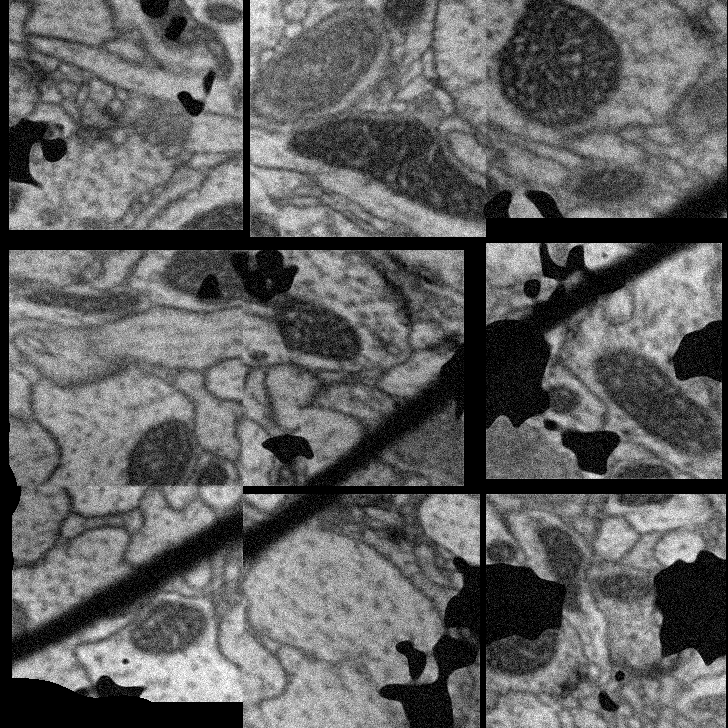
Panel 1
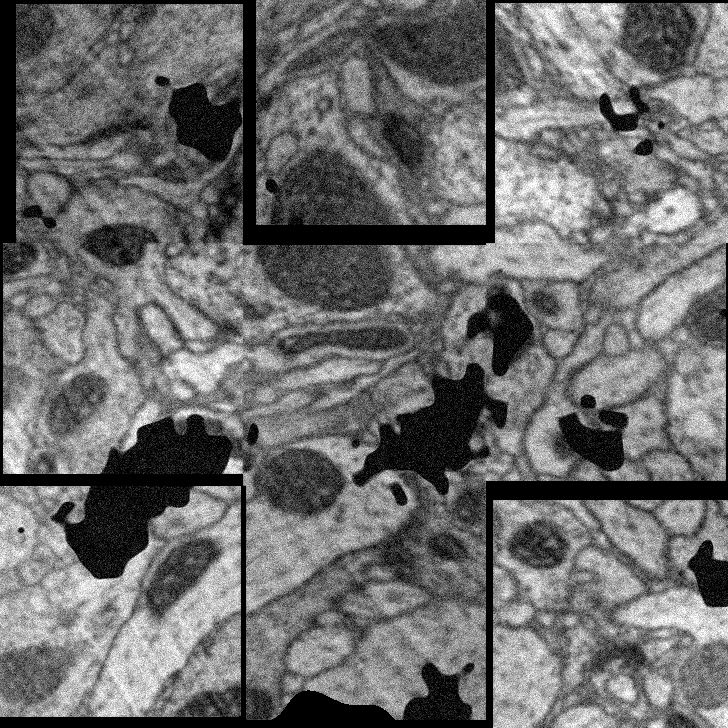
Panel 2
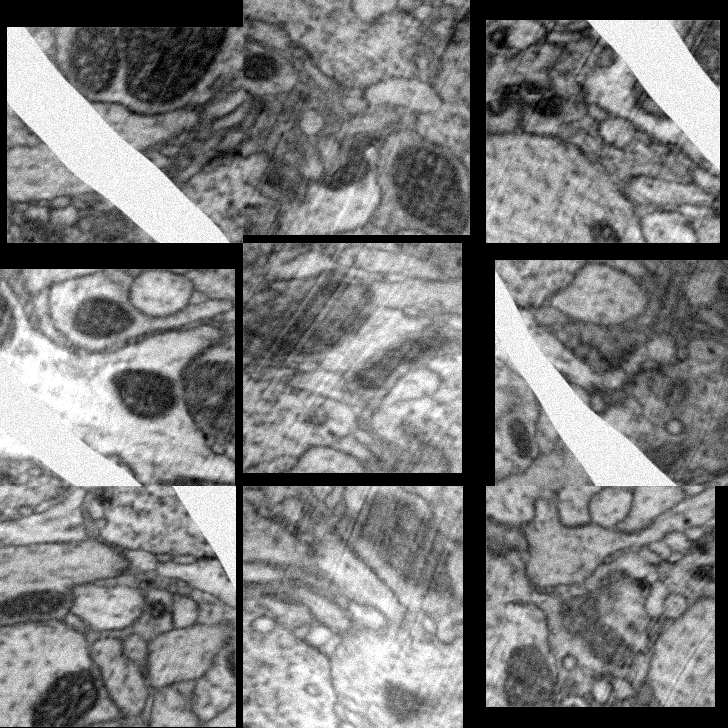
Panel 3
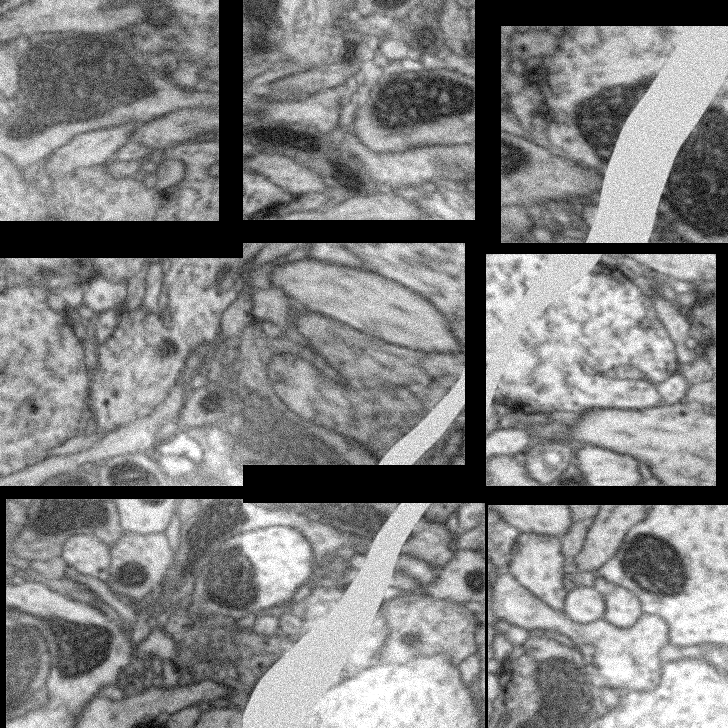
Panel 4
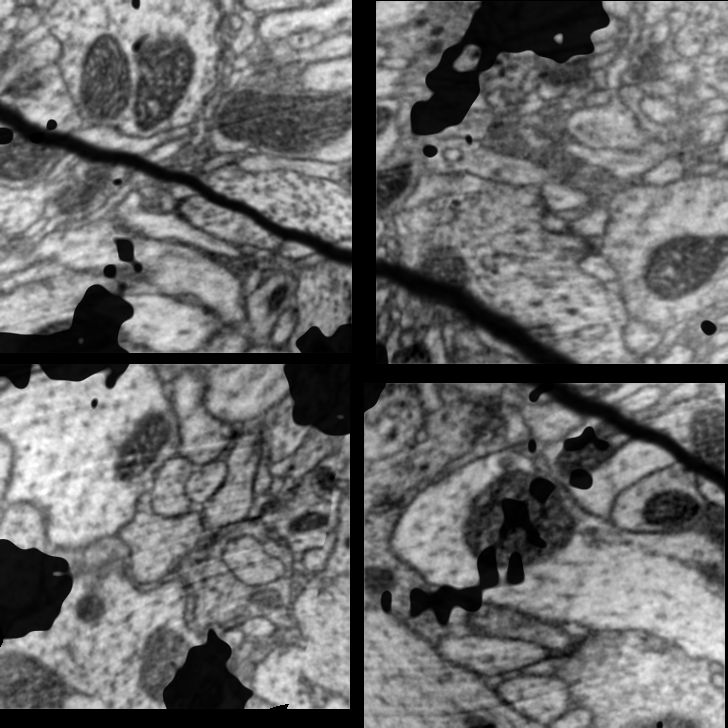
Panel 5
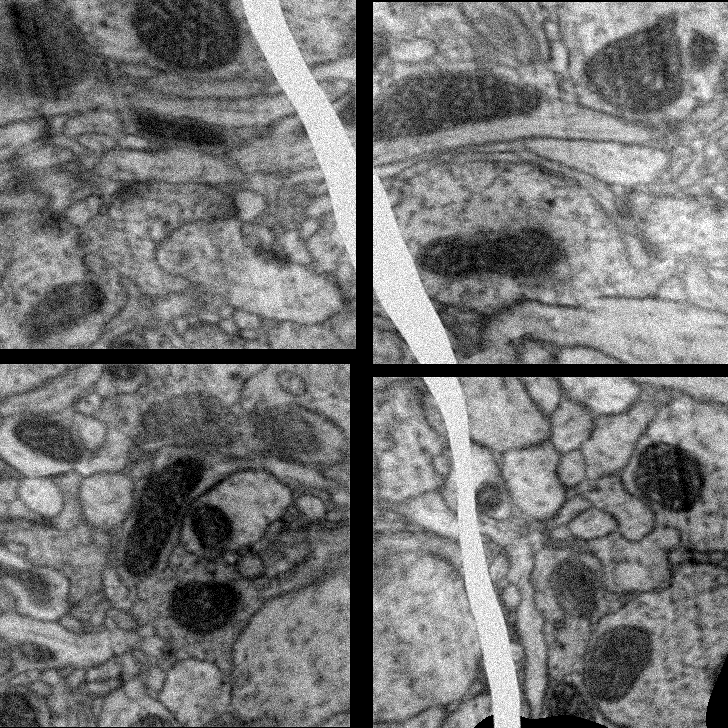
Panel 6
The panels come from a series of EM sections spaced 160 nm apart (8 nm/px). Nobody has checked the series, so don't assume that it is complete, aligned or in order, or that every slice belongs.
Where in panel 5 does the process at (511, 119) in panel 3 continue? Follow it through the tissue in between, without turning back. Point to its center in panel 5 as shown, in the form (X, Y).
(307, 523)

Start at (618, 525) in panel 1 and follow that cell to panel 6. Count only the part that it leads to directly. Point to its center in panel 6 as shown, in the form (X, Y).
(107, 498)

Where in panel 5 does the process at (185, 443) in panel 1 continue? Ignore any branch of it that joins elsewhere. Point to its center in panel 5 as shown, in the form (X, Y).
(84, 440)

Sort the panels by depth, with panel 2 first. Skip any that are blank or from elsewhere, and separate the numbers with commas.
2, 5, 3, 4, 6, 1

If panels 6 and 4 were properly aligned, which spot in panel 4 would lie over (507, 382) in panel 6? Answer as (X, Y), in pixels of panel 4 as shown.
(506, 463)

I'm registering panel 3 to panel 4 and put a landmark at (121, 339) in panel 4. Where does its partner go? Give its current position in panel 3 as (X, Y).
(406, 17)

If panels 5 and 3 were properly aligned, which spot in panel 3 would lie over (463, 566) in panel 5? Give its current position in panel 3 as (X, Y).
(617, 104)

